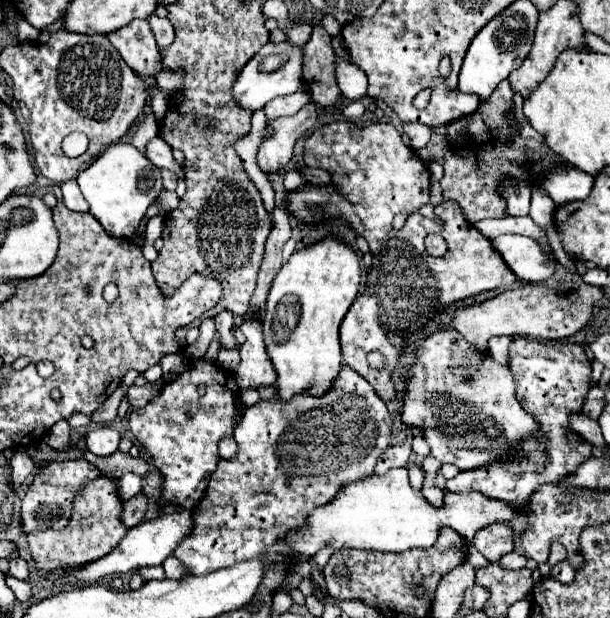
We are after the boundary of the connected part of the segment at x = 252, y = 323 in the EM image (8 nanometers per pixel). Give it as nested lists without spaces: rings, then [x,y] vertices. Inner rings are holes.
[[[247,312],[239,330],[245,336],[245,344],[239,346],[241,364],[239,364],[239,370],[235,372],[237,386],[239,388],[249,388],[249,386],[259,388],[263,384],[273,386],[277,380],[277,372],[273,368],[273,362],[263,342],[261,320],[251,312]]]

